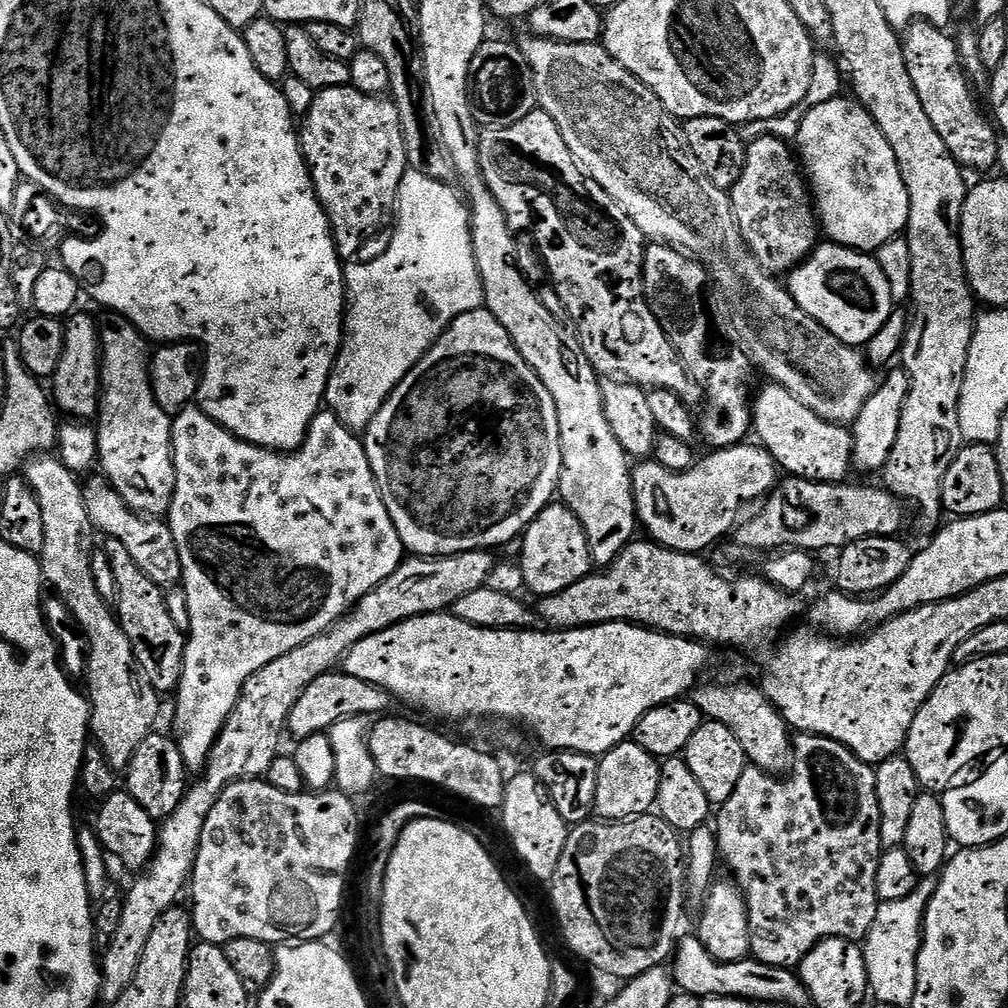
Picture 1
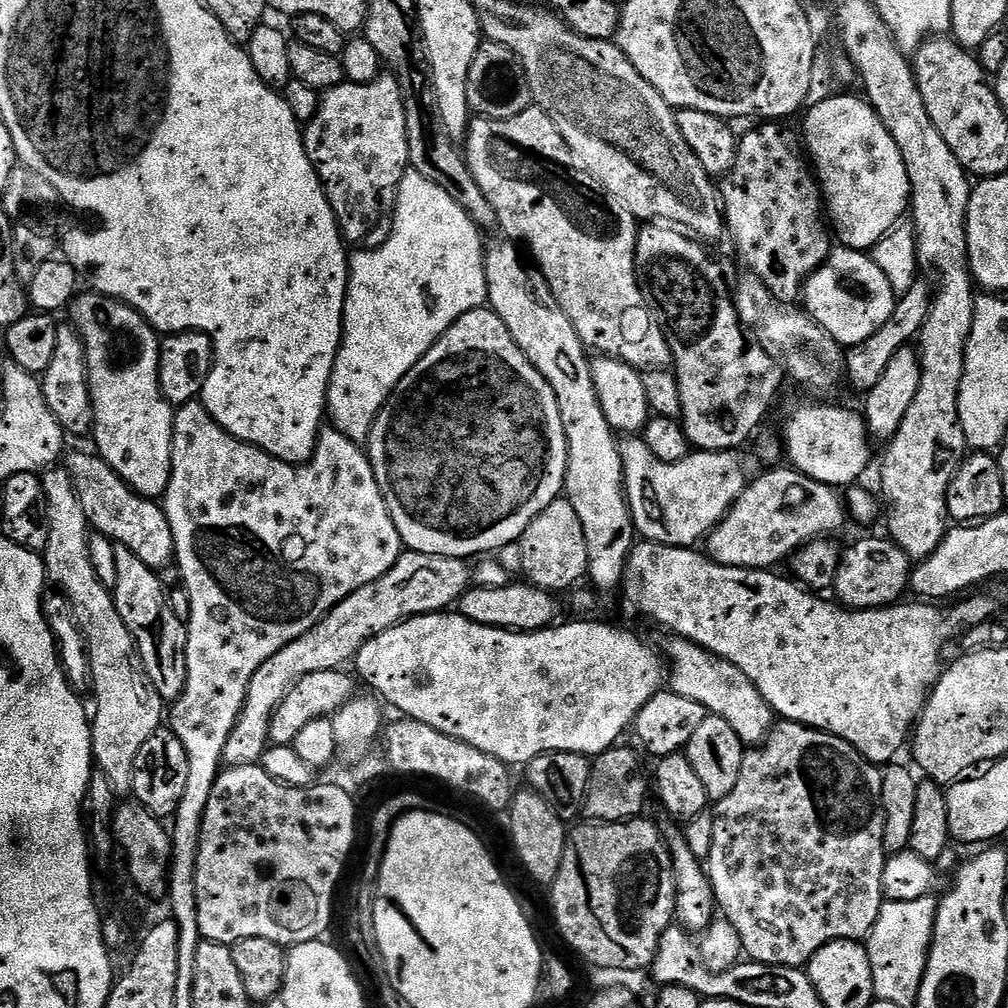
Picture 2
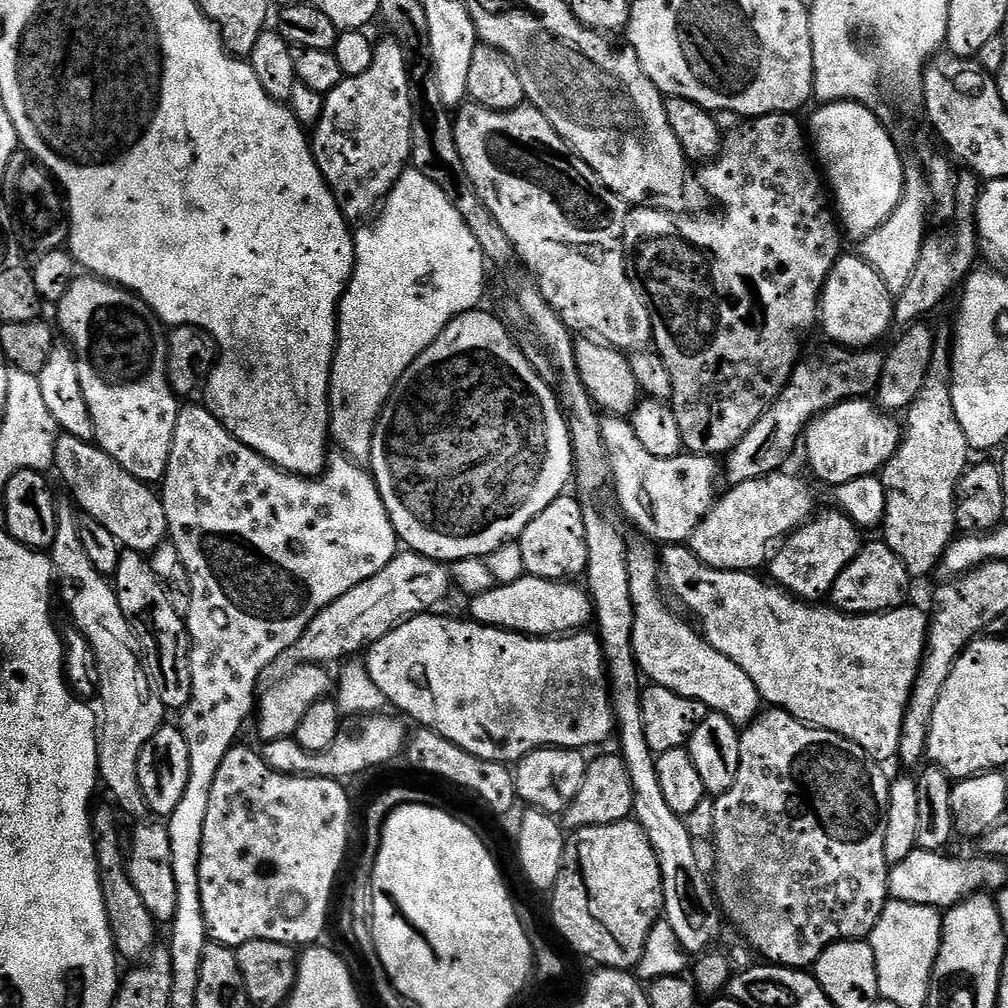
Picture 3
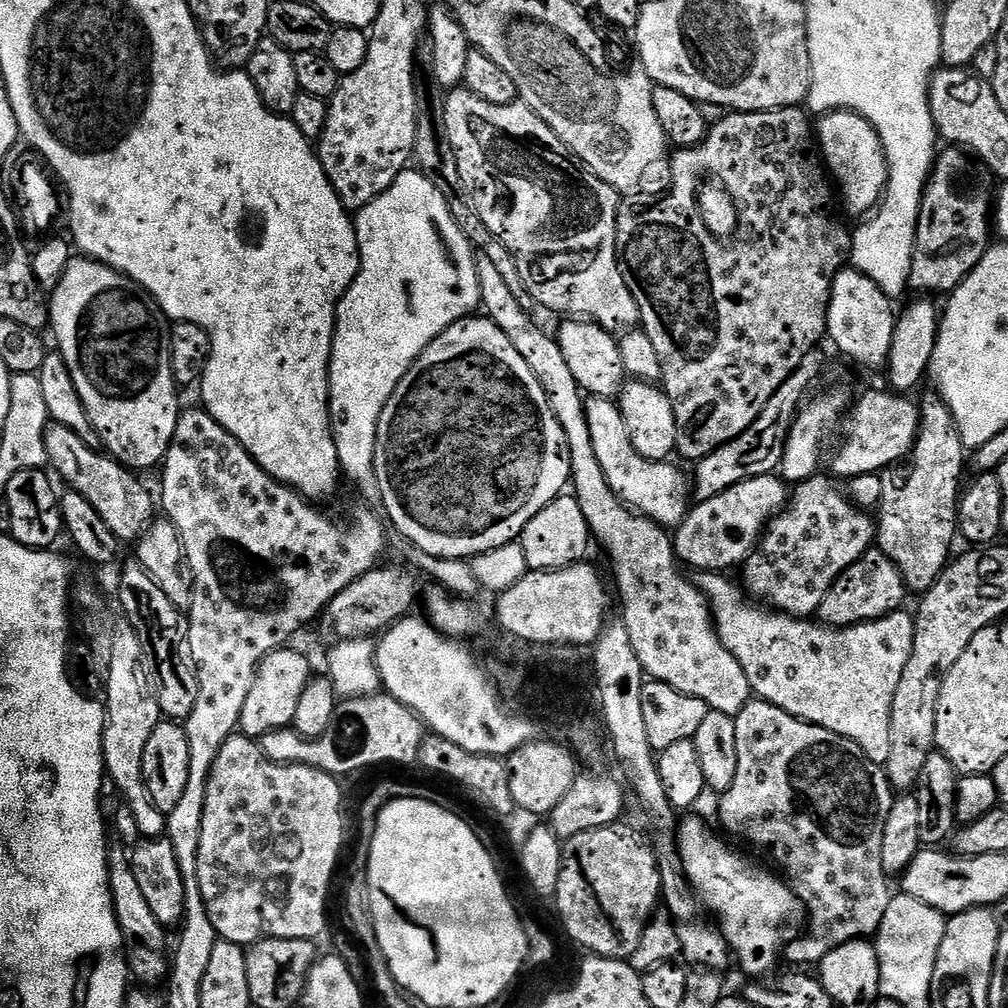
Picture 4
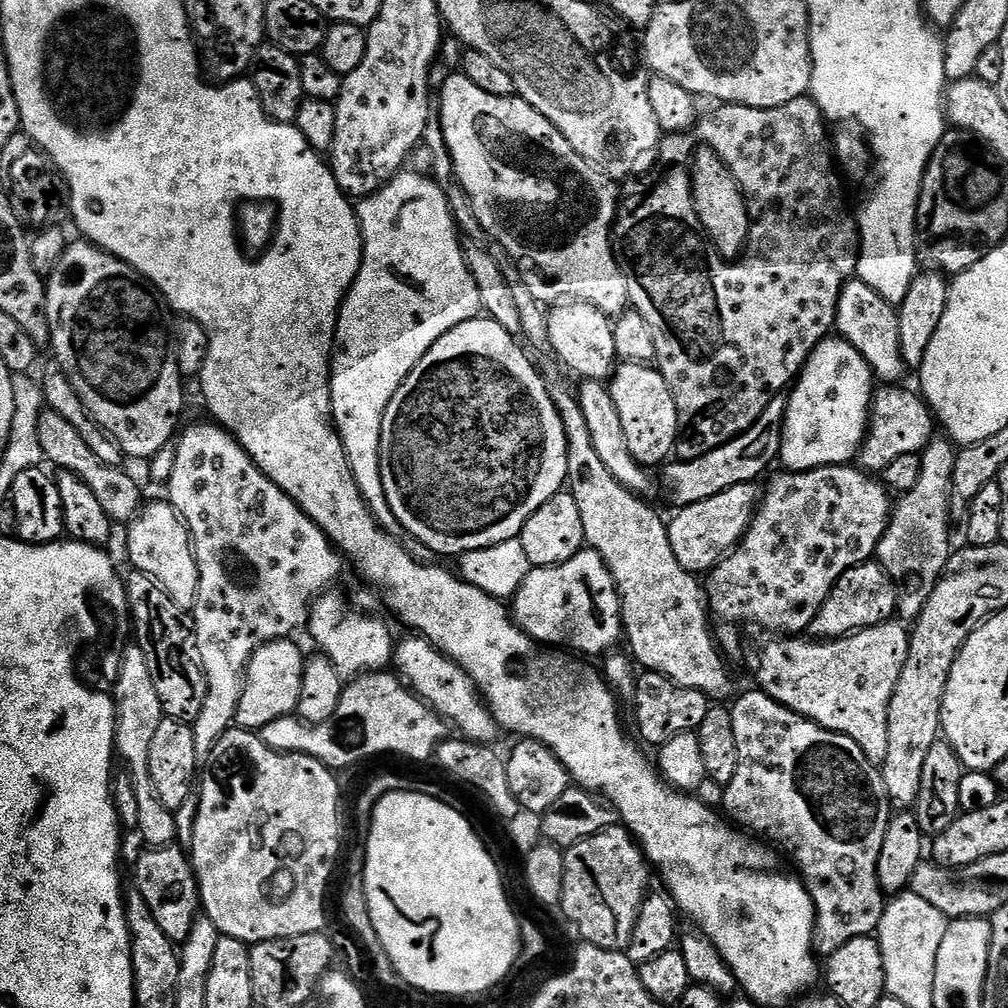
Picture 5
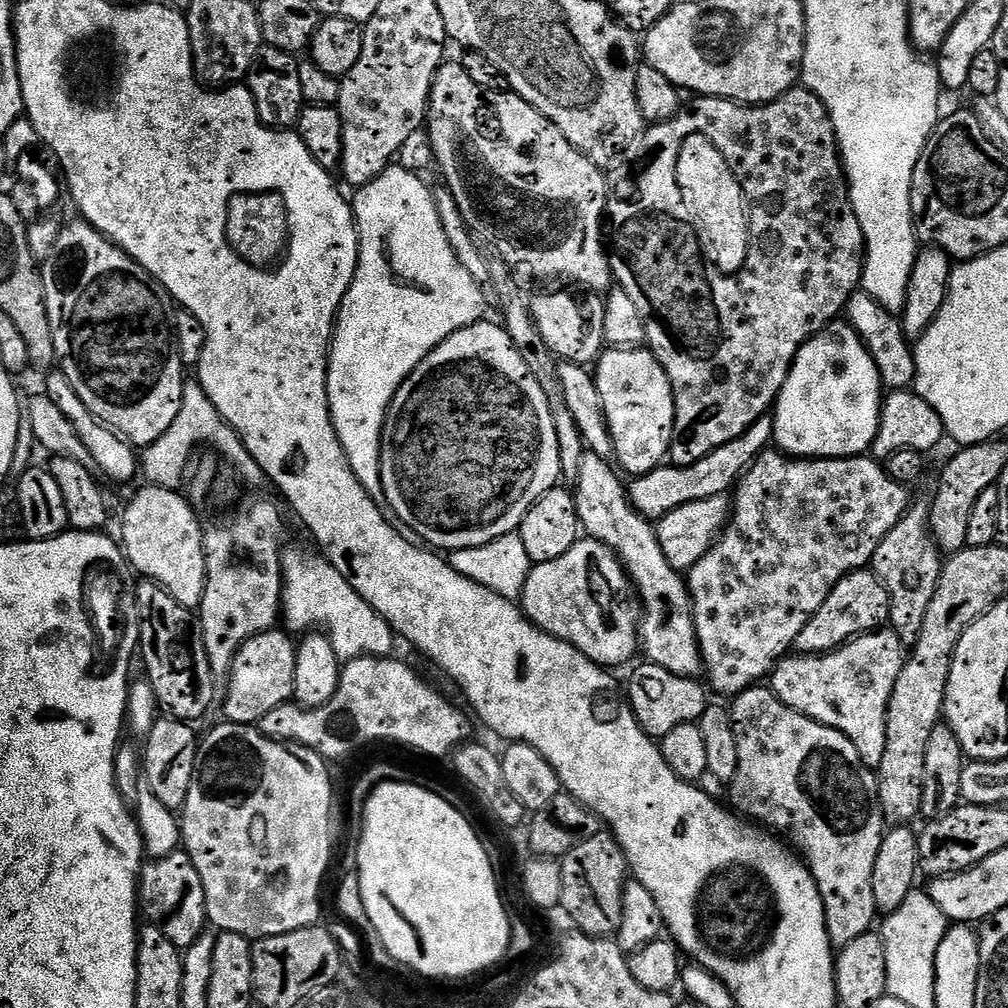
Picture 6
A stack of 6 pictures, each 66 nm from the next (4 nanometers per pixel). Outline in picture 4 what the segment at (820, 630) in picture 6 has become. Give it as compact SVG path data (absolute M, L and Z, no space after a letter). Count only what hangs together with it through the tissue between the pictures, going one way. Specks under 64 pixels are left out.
M873 546L866 554L862 554L862 558L858 558L858 562L854 562L854 566L847 568L837 578L830 590L826 590L826 598L822 598L820 603L818 620L829 628L849 628L855 624L865 624L901 611L905 607L904 596L906 597L904 579L898 566L894 566L894 562L886 558L879 546Z

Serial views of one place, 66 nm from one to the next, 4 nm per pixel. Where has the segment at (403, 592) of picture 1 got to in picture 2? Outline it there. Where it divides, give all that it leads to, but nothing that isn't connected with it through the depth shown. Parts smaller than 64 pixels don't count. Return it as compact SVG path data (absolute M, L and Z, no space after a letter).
M401 551L394 566L390 566L382 578L354 590L354 594L338 602L338 606L331 608L314 627L306 630L302 638L294 638L294 642L282 646L274 658L266 658L266 662L254 670L254 678L250 678L244 709L226 742L224 764L259 764L264 752L270 747L272 715L289 690L302 678L306 678L306 674L343 669L347 660L348 663L355 661L362 646L370 638L390 630L411 616L425 616L431 612L451 609L473 583L468 564L467 559Z

